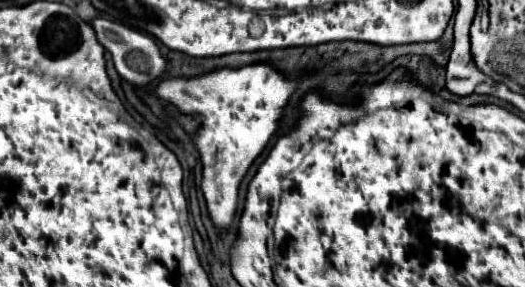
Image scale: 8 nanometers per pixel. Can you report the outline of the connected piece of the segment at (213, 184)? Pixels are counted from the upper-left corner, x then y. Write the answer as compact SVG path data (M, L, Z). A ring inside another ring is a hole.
M245 65L241 69L219 69L197 77L171 77L161 81L153 95L173 105L179 113L203 113L203 125L191 139L201 165L201 191L207 201L207 211L219 231L229 231L235 211L237 193L243 177L253 161L263 153L269 139L279 131L283 111L299 87L297 81L285 79L273 65Z

